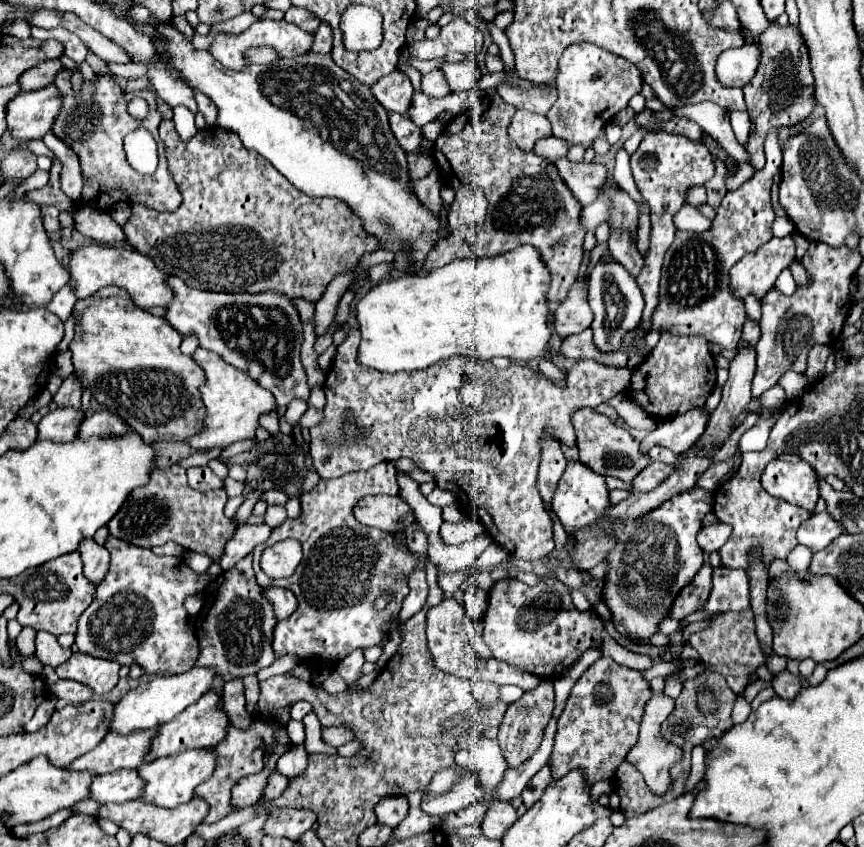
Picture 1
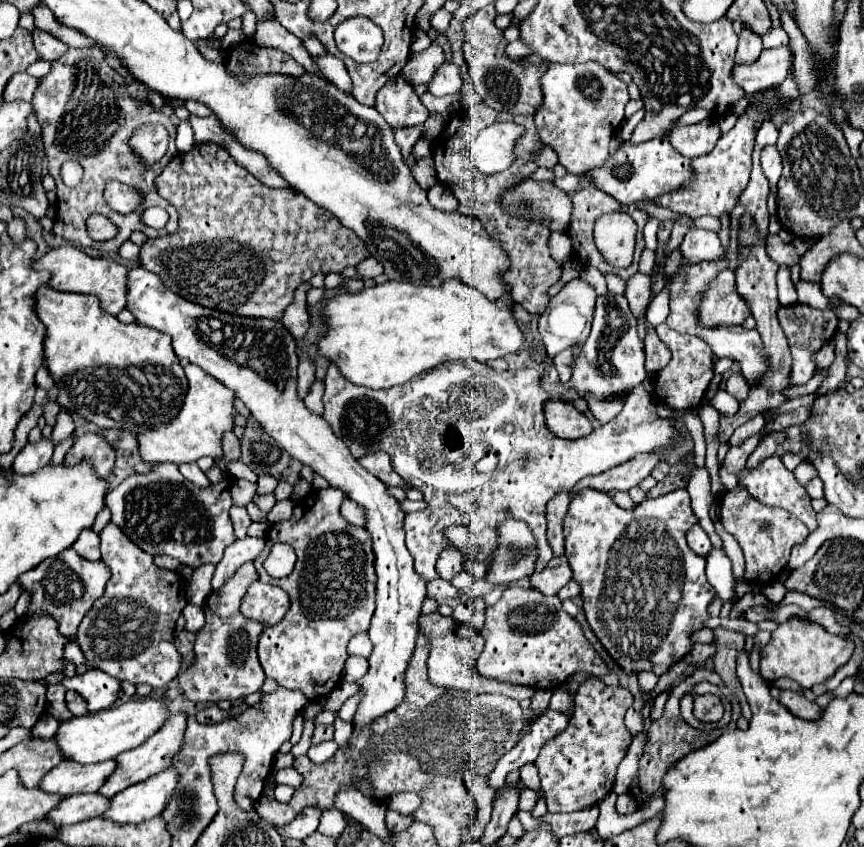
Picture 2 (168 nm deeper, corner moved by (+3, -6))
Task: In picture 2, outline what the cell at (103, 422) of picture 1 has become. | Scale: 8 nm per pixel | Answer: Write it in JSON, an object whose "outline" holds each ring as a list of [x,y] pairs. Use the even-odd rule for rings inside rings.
{"outline":[[[83,434],[75,440],[71,450],[65,456],[65,466],[77,466],[81,462],[89,462],[93,472],[99,478],[105,478],[115,464],[115,452],[109,442],[105,442],[97,434]]]}

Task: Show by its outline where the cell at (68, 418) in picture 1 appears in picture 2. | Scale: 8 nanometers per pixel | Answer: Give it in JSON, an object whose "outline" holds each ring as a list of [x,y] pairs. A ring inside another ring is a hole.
{"outline":[[[39,440],[35,444],[29,442],[13,460],[13,472],[15,474],[33,474],[35,470],[49,464],[51,454],[53,454],[51,440]]]}

